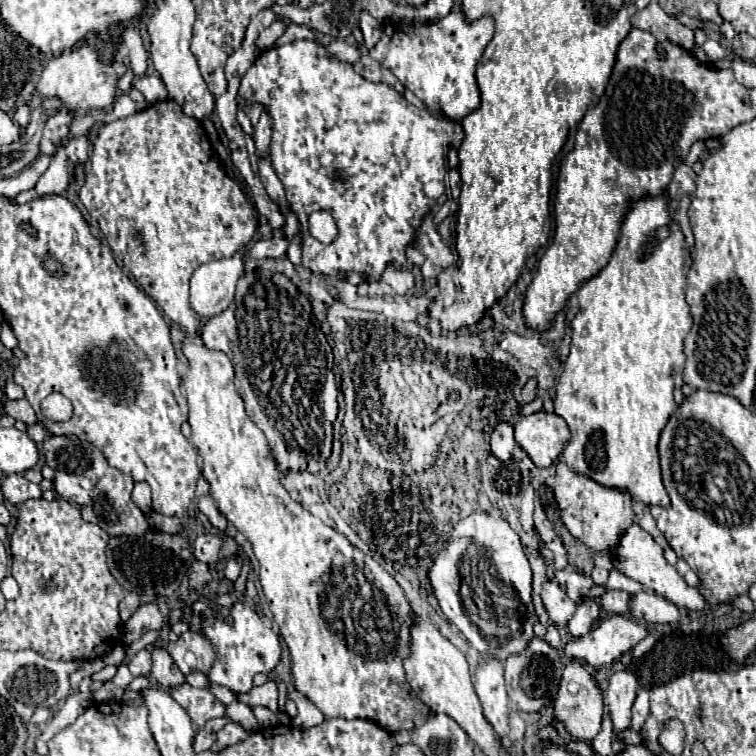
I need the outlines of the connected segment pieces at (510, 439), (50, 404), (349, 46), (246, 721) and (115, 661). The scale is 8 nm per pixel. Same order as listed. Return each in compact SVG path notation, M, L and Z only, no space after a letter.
M500 421L492 435L490 435L490 445L492 445L492 453L500 459L500 461L508 461L512 457L512 449L516 447L514 441L514 431L512 425L506 421Z
M60 393L48 395L40 407L42 413L52 421L68 421L72 417L72 403Z
M336 39L328 45L328 51L332 57L340 59L340 61L346 61L346 63L356 63L362 55L358 51L358 47L350 41L344 41L344 39Z
M234 701L234 703L226 705L226 715L228 715L232 721L240 723L248 733L254 733L254 731L258 729L258 721L256 721L252 709L250 709L248 705L240 703L240 701Z
M116 645L116 647L112 647L106 655L104 655L104 663L106 665L120 665L122 663L122 659L124 659L124 645Z

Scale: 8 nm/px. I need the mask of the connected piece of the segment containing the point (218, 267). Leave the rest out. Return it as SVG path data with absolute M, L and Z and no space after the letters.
M236 251L232 257L208 261L200 265L190 279L190 305L202 317L214 317L222 313L232 301L236 281L244 273L244 251Z

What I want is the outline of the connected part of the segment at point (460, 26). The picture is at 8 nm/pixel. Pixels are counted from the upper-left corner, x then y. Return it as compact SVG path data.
M450 11L436 23L404 25L386 23L382 37L370 57L388 67L406 89L410 89L430 111L440 111L448 119L464 119L480 107L480 91L476 83L476 63L494 35L492 17L468 21L462 11Z

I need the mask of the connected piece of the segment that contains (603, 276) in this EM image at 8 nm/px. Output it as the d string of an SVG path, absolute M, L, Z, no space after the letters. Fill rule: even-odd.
M662 193L656 197L634 199L624 215L620 239L608 265L578 289L580 313L572 321L570 355L564 361L562 375L556 385L554 411L570 427L570 441L562 453L568 467L606 487L628 489L634 501L642 501L646 505L670 505L660 477L658 437L676 409L672 397L672 369L683 367L686 359L684 337L692 327L690 305L684 299L686 273L690 265L690 249L670 209L670 195ZM660 227L668 227L670 231L662 241L652 235Z

